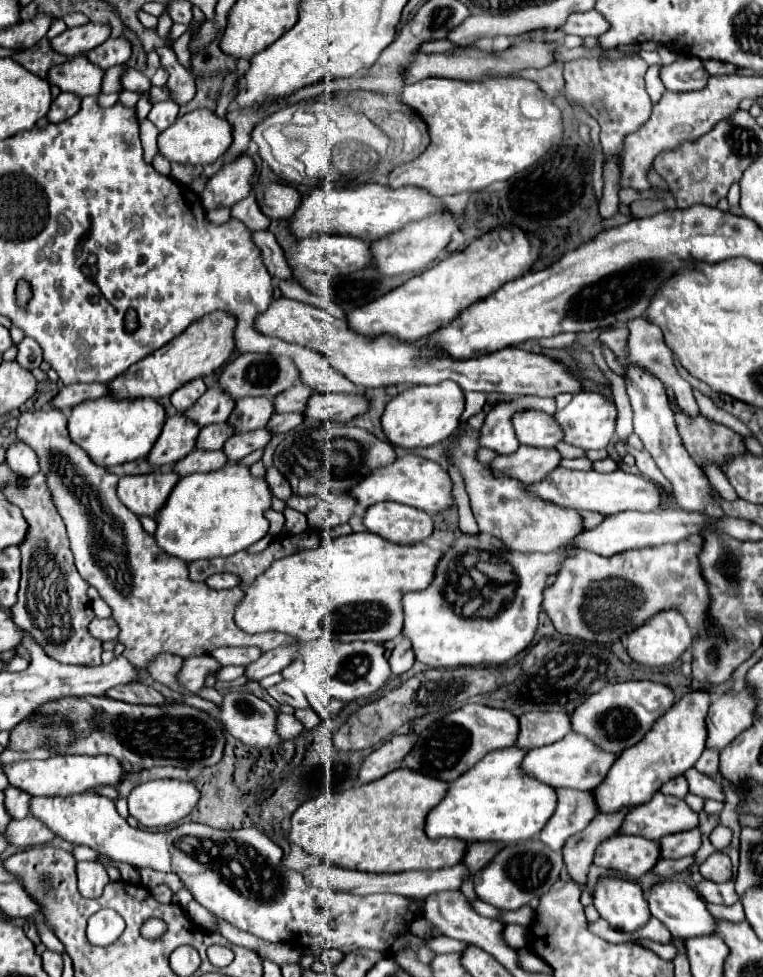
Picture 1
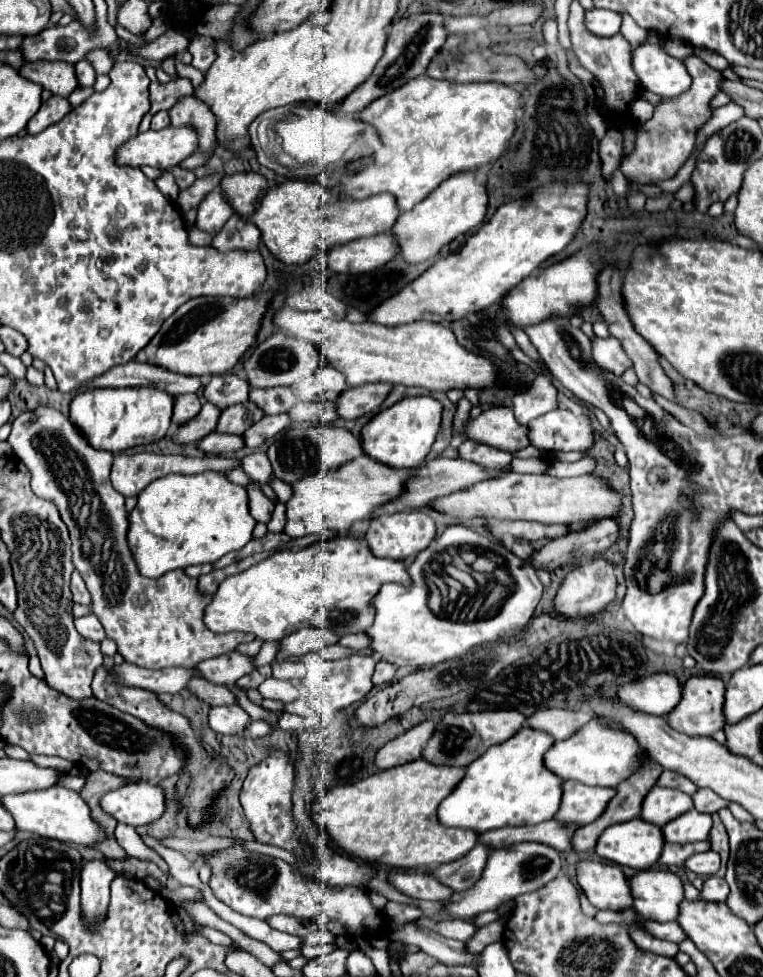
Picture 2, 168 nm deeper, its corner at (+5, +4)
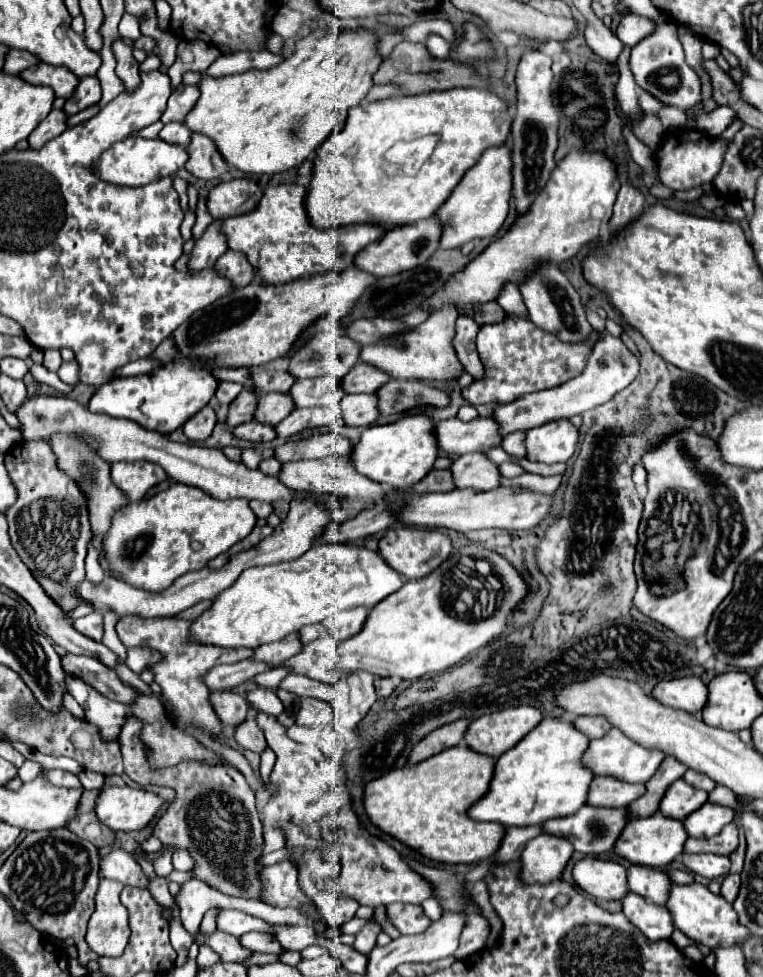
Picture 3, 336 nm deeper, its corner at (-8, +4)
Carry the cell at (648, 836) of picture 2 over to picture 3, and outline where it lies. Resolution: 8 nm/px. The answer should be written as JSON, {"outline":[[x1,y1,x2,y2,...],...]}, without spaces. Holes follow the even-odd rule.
{"outline":[[656,812,648,818,634,818,632,822,628,822,626,830,622,830,622,838,618,838,618,846,614,846,614,852,620,854,622,858,630,860,632,864,664,868,678,854,682,854,686,838,688,838,688,832,686,832,682,820,666,818,662,812]]}

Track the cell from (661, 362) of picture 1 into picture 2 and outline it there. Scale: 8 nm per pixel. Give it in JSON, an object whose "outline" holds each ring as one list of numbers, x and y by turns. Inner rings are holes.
{"outline":[[613,336,607,340,601,340,601,338,593,340,593,360,601,368,605,368,617,376,621,376,623,370,633,366,633,362,631,362,631,358,627,358,621,342,617,342,617,338,613,338]]}

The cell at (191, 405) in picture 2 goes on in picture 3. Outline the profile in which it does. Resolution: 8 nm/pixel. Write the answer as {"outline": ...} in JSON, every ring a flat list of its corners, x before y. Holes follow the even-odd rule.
{"outline":[[210,406,202,408,194,418,190,418,186,424,184,424,184,434,188,436,188,440,192,442,198,442,198,440,206,440,212,430,216,426,216,414]]}

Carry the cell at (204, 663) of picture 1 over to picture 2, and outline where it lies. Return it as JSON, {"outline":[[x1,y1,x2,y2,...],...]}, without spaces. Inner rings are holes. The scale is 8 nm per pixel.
{"outline":[[229,652,221,654,217,658,201,660,195,670,199,670,201,678,213,684,233,684,237,678,249,674,253,670,251,658,239,654,239,652]]}

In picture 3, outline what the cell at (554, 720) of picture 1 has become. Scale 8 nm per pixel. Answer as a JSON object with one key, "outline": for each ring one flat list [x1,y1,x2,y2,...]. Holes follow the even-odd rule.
{"outline":[[578,716,574,718,574,726,578,730,584,730,588,738,602,738,612,728,604,716]]}

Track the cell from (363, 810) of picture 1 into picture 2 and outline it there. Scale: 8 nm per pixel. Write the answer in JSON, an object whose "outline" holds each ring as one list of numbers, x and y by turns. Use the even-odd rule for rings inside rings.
{"outline":[[419,758,359,782,334,786,307,806,307,814,349,856,393,868,433,868,465,856,477,844,477,832,445,828,437,822,439,802,457,786,463,774,465,770,429,766,429,762]]}

